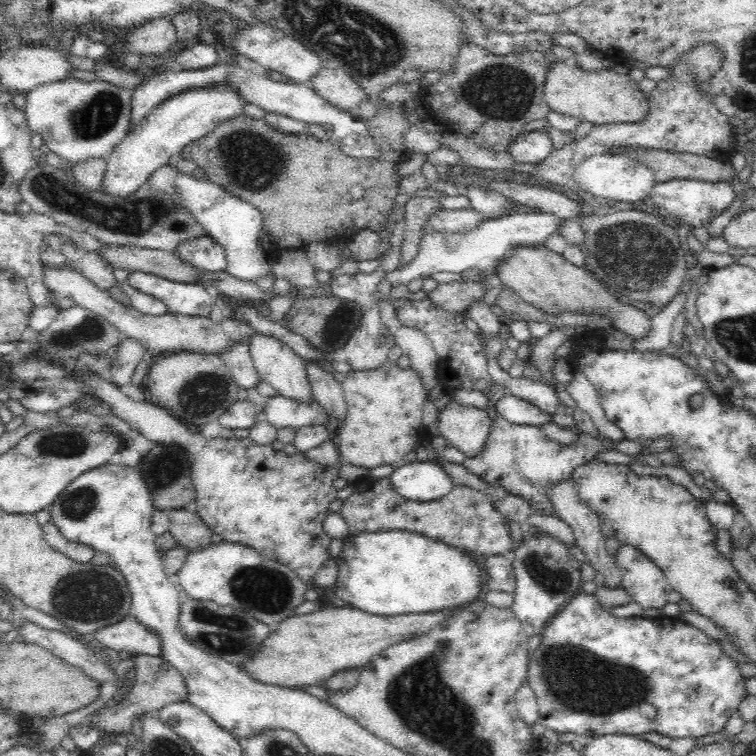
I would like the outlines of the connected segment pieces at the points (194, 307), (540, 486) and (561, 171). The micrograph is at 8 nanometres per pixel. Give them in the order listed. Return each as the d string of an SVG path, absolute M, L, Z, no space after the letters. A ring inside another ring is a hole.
M130 271L128 283L140 292L161 300L170 313L184 316L210 316L215 303L206 287L196 283L168 280L147 272Z
M498 416L491 424L482 452L476 458L466 458L463 465L484 482L495 482L514 495L521 494L534 509L552 515L553 506L545 495L545 488L559 480L570 479L574 468L592 462L596 451L614 448L614 440L606 439L609 443L604 445L582 434L575 447L568 447L546 437L538 425L514 424Z
M713 44L696 45L686 56L668 66L668 76L656 84L647 95L648 114L644 120L632 123L596 125L586 137L573 141L536 164L538 178L550 181L558 188L571 184L573 167L589 156L609 152L610 148L627 147L657 148L669 151L707 156L718 162L729 162L736 151L736 133L731 118L725 117L708 95L701 83L715 78L723 66L723 52Z

